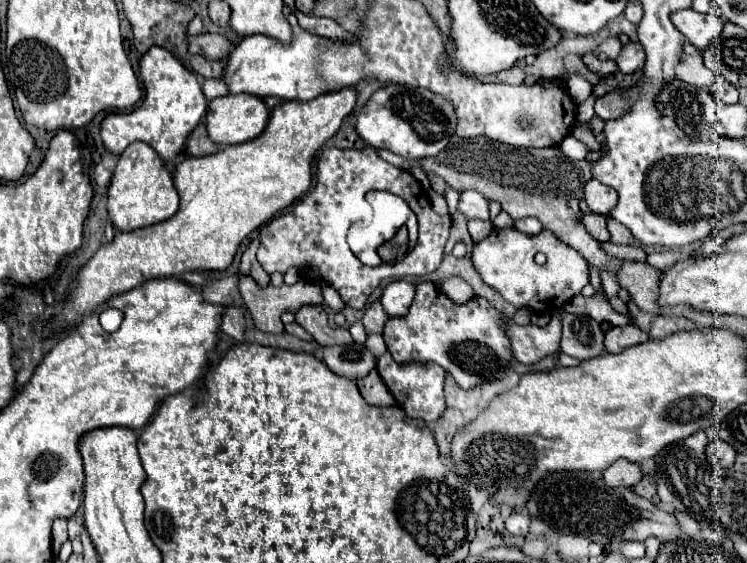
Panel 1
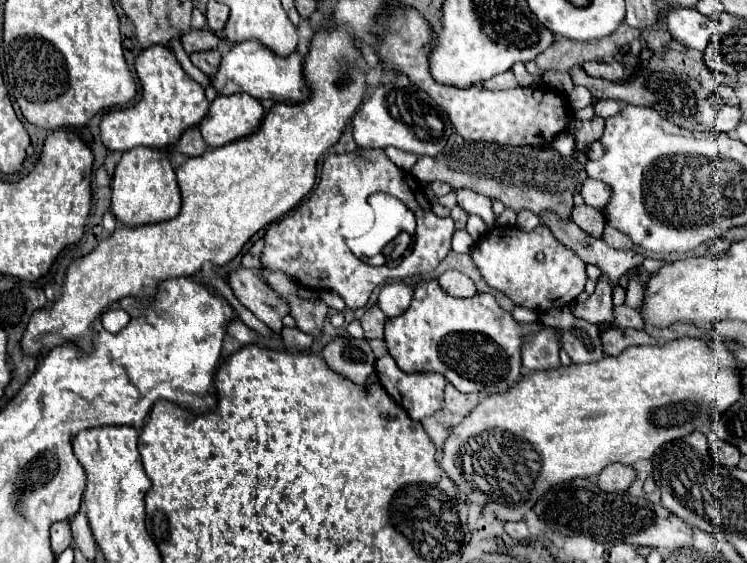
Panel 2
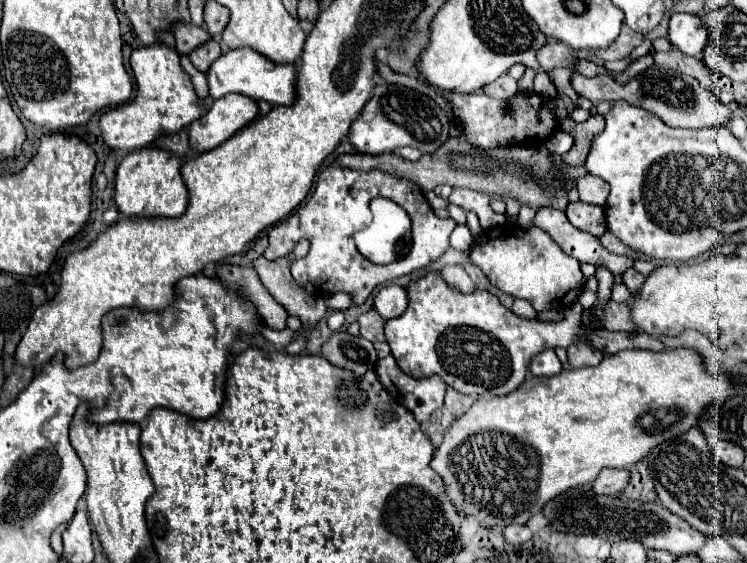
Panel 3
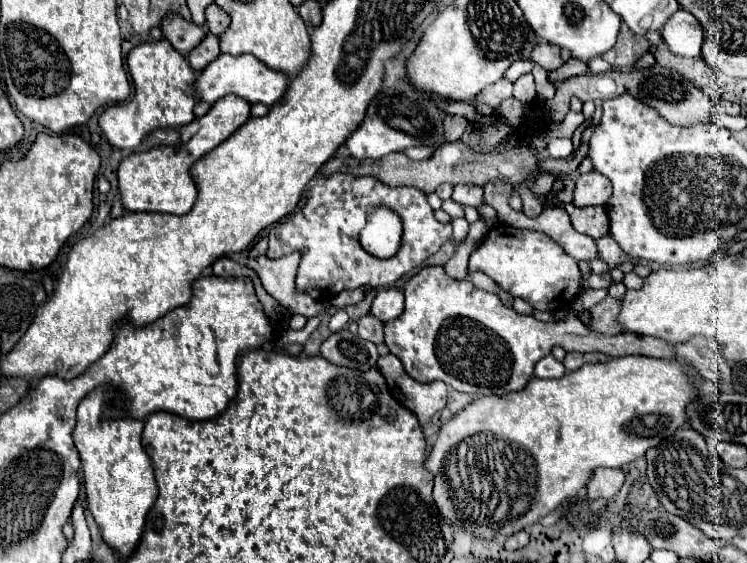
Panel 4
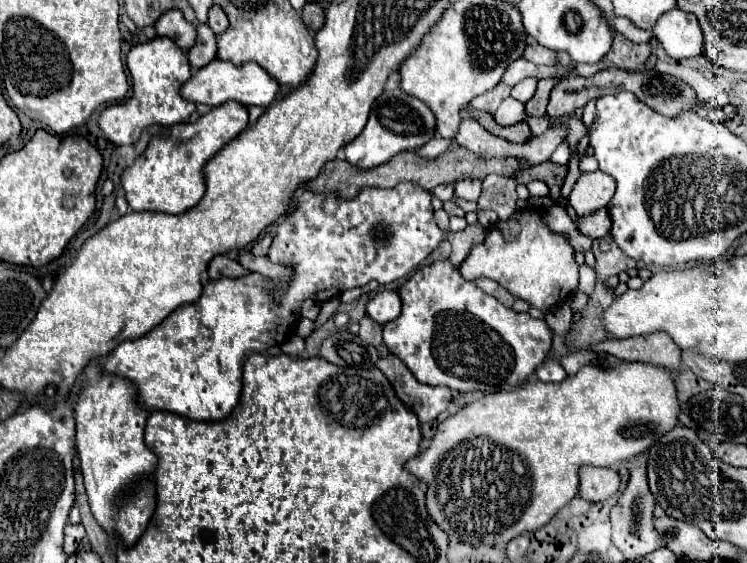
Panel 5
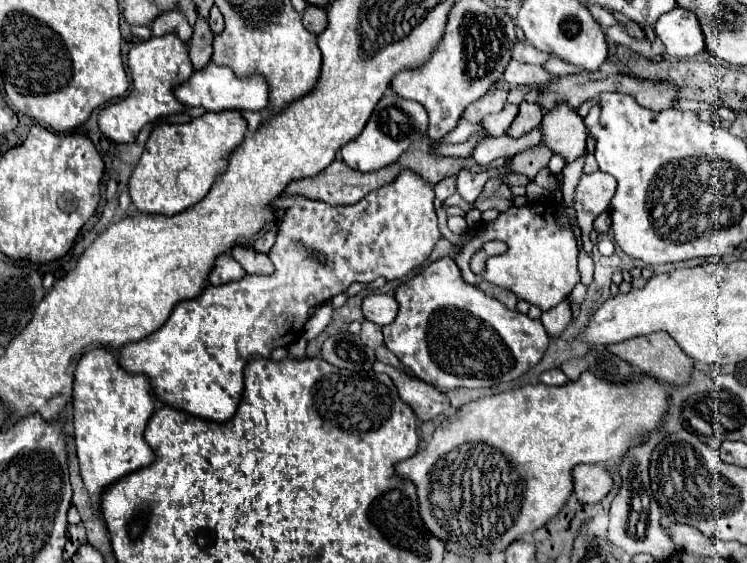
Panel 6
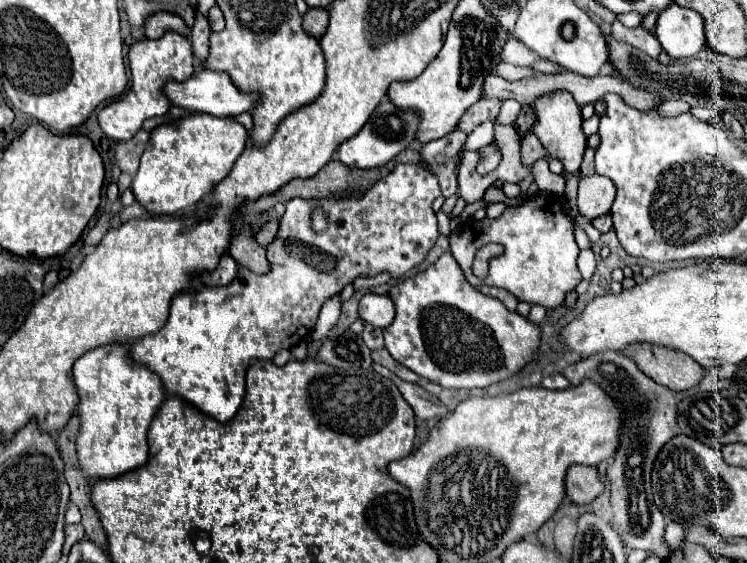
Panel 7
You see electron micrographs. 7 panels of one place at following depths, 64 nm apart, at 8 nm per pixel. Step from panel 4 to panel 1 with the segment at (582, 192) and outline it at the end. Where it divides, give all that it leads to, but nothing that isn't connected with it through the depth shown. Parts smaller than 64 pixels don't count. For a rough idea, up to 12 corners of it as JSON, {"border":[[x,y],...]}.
{"border":[[588,180],[584,200],[592,212],[608,216],[618,194],[598,180]]}

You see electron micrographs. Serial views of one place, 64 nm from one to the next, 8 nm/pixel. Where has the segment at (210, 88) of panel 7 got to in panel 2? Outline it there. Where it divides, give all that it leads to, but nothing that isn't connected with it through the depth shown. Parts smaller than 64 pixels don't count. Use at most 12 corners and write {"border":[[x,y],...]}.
{"border":[[256,40],[222,56],[212,88],[258,100],[308,98],[300,54]]}

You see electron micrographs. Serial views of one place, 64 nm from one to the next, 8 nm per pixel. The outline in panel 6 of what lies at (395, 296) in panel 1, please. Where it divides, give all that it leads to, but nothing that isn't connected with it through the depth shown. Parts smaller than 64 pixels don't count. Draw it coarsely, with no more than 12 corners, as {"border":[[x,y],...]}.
{"border":[[370,294],[362,300],[364,318],[386,326],[398,304],[392,294]]}

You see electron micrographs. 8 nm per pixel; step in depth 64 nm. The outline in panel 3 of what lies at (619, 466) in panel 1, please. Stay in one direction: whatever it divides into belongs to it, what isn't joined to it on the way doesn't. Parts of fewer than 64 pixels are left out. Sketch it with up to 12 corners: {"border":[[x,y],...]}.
{"border":[[604,468],[592,484],[598,496],[614,496],[628,484],[630,472]]}

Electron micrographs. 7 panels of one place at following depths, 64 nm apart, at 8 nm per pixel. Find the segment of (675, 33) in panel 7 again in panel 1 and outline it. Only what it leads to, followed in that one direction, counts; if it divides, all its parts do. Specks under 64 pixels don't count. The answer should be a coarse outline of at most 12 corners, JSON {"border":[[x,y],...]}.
{"border":[[674,12],[676,30],[700,52],[722,32],[722,18]]}

